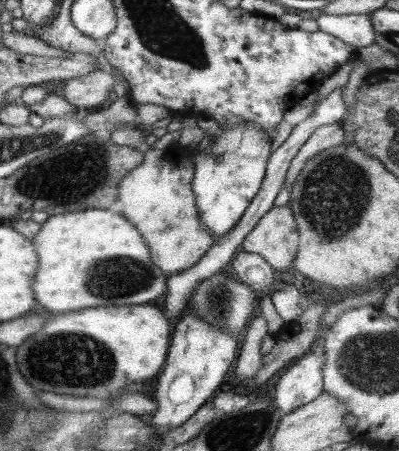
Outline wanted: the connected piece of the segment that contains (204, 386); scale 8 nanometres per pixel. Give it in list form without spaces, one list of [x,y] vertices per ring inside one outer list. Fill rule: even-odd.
[[[183,314],[175,323],[166,363],[157,375],[155,394],[151,396],[156,403],[155,413],[147,421],[159,433],[183,425],[197,409],[211,401],[241,345],[231,333],[207,325],[195,314]]]

